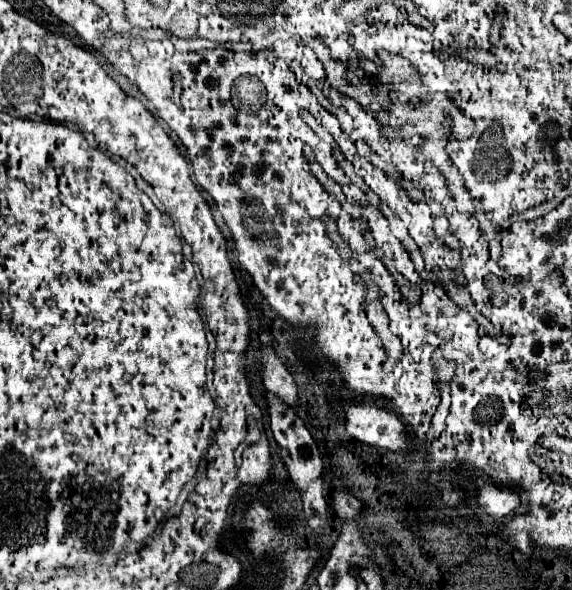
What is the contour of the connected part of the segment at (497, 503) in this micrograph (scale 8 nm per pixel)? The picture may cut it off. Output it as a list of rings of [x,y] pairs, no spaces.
[[[477,480],[477,488],[479,488],[479,504],[485,506],[485,512],[489,516],[501,518],[505,514],[511,514],[519,506],[519,496],[509,490],[495,488],[493,484],[481,480]]]

